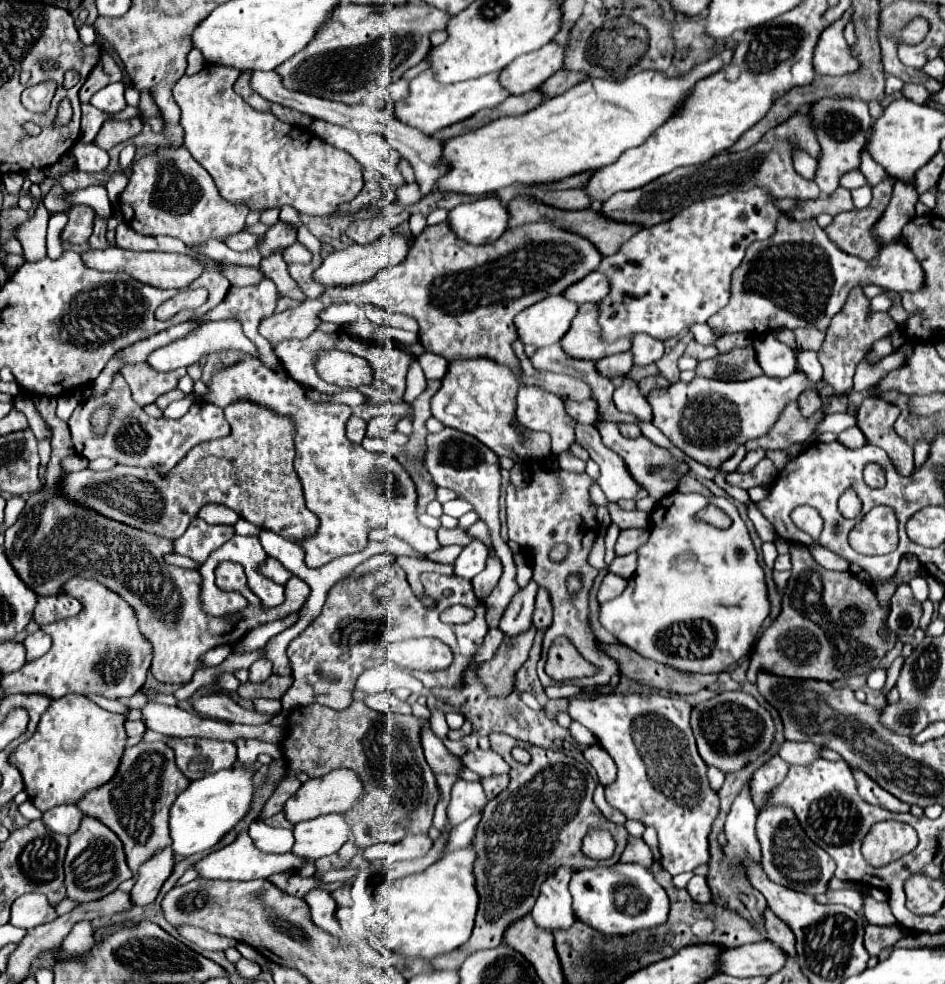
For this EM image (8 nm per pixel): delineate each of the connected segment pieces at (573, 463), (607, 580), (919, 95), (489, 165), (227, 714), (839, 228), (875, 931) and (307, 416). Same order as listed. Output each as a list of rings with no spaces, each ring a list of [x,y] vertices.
[[[563,452],[558,456],[560,468],[574,473],[579,473],[579,467],[585,467],[586,463],[568,452]]]
[[[605,574],[601,586],[599,586],[599,592],[597,592],[597,600],[599,602],[607,602],[615,596],[619,596],[623,592],[623,588],[627,586],[627,580],[621,578],[621,576],[615,576],[615,574]]]
[[[913,82],[905,84],[905,86],[901,88],[901,92],[903,92],[903,98],[907,98],[907,100],[911,100],[911,102],[917,102],[917,104],[923,104],[923,100],[929,96],[929,92],[927,92],[923,86],[913,84]]]
[[[727,48],[679,78],[665,78],[661,72],[639,72],[621,82],[589,78],[523,116],[499,118],[463,136],[450,138],[442,154],[450,168],[437,182],[437,190],[483,196],[507,186],[561,182],[569,176],[609,166],[625,150],[641,146],[671,110],[679,106],[697,80],[721,70],[731,58],[733,48]]]
[[[209,694],[193,702],[193,708],[207,718],[219,718],[233,724],[249,724],[249,726],[261,726],[267,724],[273,714],[261,714],[257,710],[241,708],[237,702],[227,698],[225,694]]]
[[[885,180],[873,188],[873,200],[863,210],[841,212],[833,218],[833,222],[825,228],[831,240],[835,240],[843,250],[861,256],[863,260],[871,260],[877,256],[879,246],[871,236],[871,228],[875,220],[883,214],[891,200],[891,180]]]
[[[865,926],[865,950],[869,952],[869,956],[879,956],[879,952],[883,948],[893,946],[901,936],[905,936],[907,932],[901,926],[895,928],[879,928],[879,926]]]
[[[245,358],[243,362],[217,372],[209,382],[209,388],[209,402],[219,408],[225,408],[231,400],[245,398],[295,420],[295,472],[303,484],[307,508],[321,520],[319,532],[313,538],[296,542],[305,548],[305,564],[309,568],[321,568],[337,556],[361,552],[367,546],[369,530],[379,526],[389,534],[403,538],[421,554],[439,548],[435,530],[421,526],[417,520],[417,492],[403,466],[391,454],[369,452],[345,436],[345,424],[351,416],[349,406],[315,404],[307,400],[305,390],[291,380],[291,376],[265,368],[257,358]]]

